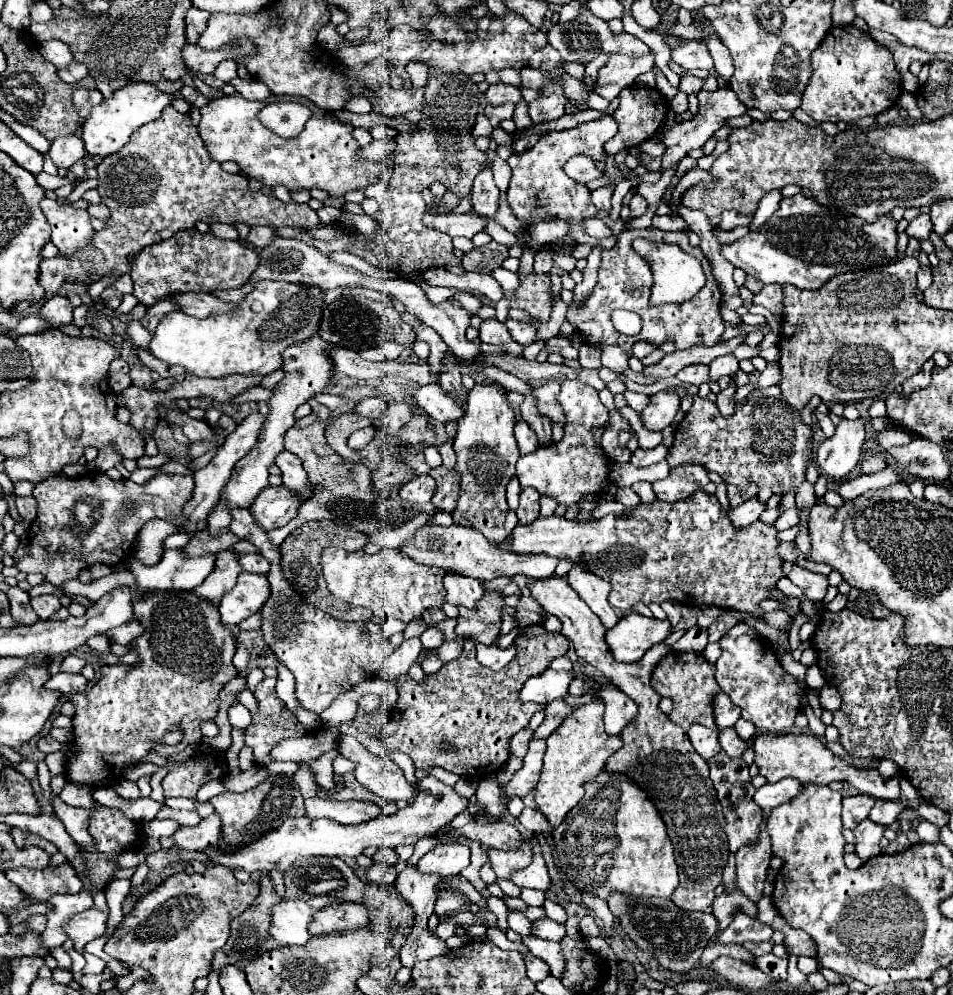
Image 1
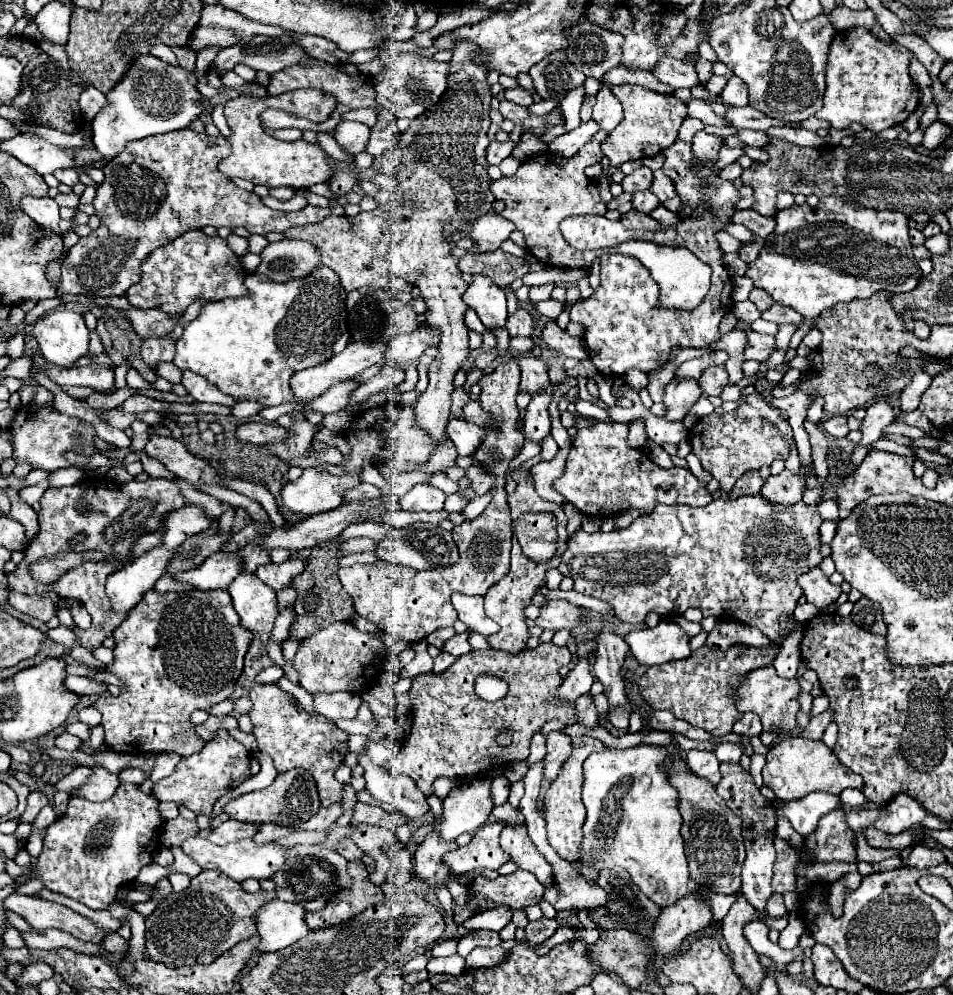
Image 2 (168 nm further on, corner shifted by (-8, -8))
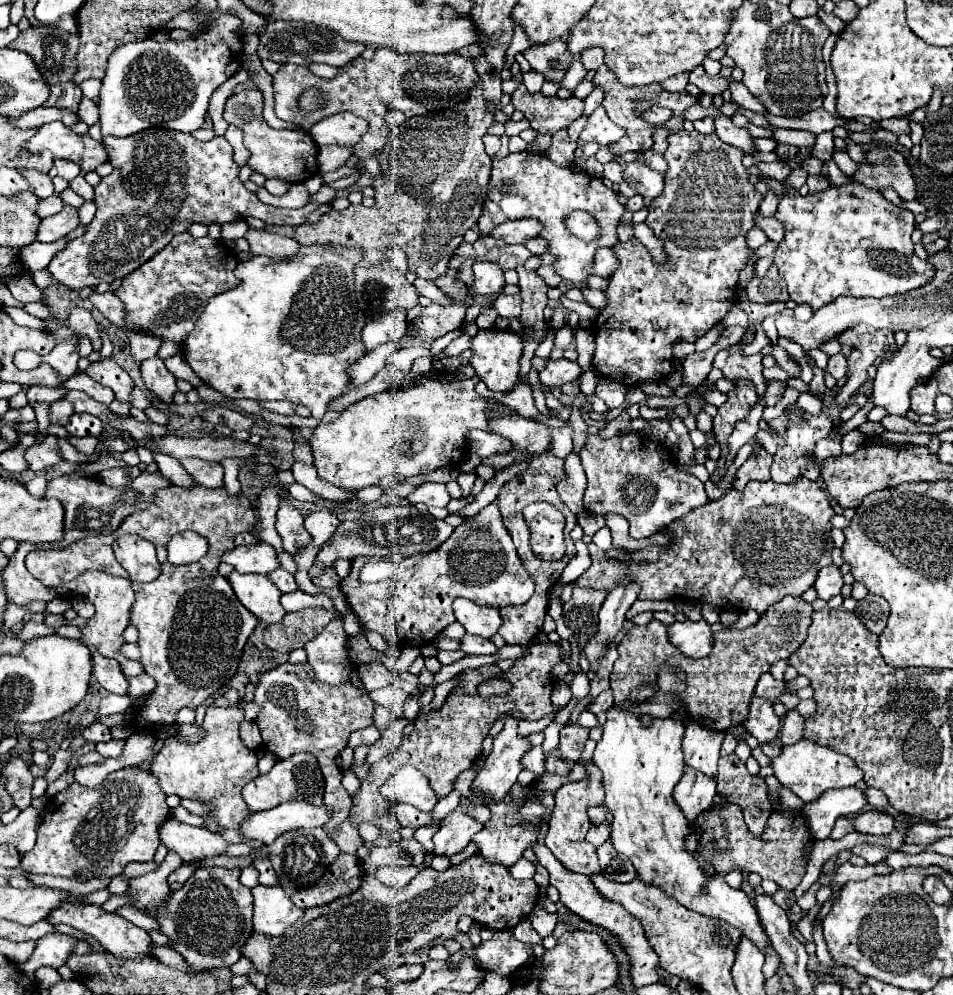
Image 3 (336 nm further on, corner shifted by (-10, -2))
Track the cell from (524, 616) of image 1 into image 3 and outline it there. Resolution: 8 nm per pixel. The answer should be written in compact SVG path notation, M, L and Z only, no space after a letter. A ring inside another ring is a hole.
M575 587L571 599L563 605L565 625L583 637L591 637L595 633L595 627L599 621L597 613L605 597L607 597L605 591Z

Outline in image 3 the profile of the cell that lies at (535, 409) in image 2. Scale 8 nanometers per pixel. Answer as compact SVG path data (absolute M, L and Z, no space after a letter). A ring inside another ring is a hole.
M549 359L547 365L539 371L539 380L547 389L575 381L577 377L579 377L579 365L565 359L559 359L559 361Z

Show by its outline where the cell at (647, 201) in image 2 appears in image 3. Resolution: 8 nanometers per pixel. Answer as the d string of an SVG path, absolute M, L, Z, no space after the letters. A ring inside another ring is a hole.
M639 161L623 165L623 179L629 187L637 189L637 193L647 201L659 197L663 191L663 175Z

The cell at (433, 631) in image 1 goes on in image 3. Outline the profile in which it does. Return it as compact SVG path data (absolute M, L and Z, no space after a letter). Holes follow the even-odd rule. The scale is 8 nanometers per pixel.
M465 635L465 637L461 639L461 649L463 649L467 655L495 655L495 653L499 651L489 639L475 637L475 635Z

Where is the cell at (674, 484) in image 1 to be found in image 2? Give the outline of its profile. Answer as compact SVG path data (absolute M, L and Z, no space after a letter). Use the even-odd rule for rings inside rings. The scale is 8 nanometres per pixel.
M575 413L573 419L577 435L565 461L565 471L553 481L553 489L561 493L569 503L573 503L581 513L607 519L627 509L639 509L643 513L649 513L659 503L687 503L693 507L703 507L713 499L707 489L699 489L699 479L691 473L689 467L663 469L655 465L645 455L645 451L629 449L625 441L625 423L593 421L579 413Z

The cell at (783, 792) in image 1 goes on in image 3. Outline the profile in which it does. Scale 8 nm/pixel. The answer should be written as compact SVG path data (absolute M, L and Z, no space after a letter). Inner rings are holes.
M843 787L825 791L817 801L807 803L803 813L807 817L813 839L827 839L837 817L853 817L861 813L867 805L865 789Z

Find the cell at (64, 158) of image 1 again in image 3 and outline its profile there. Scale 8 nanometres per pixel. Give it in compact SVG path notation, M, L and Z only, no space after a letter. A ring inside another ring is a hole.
M55 159L55 167L59 171L59 177L63 177L65 181L73 181L81 173L79 165L75 165L75 163L67 161L67 159Z

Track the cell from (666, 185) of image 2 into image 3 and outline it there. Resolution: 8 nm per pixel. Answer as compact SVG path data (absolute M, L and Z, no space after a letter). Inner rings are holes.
M649 149L649 151L645 151L643 153L643 157L645 157L645 163L647 165L651 165L653 169L659 169L659 171L667 171L667 161L663 159L663 155L659 155L659 153L655 153L653 149Z

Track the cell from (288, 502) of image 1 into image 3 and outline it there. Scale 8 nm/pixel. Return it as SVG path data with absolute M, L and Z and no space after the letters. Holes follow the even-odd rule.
M435 371L429 373L431 375L407 389L367 397L343 411L335 421L319 423L309 437L319 475L335 487L355 491L377 485L387 475L413 477L429 473L463 459L467 453L467 431L491 431L487 411L495 409L499 415L515 413L505 405L477 395L477 375L457 381L445 379Z

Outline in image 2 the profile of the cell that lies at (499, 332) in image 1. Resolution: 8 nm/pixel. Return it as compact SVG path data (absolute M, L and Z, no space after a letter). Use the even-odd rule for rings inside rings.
M475 275L473 283L465 291L463 301L473 311L477 311L477 315L483 321L483 325L487 327L487 331L493 331L495 327L505 327L505 323L507 323L505 293L489 277Z

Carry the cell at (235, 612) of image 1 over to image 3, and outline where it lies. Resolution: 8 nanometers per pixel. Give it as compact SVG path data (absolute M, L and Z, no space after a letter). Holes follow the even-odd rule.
M233 571L229 575L229 583L237 595L237 599L265 625L281 621L285 617L285 609L279 603L281 591L271 583L265 575L241 575Z

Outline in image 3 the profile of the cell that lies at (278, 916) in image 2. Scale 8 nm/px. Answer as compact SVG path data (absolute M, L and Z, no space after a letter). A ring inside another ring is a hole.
M257 885L253 893L253 931L265 935L281 935L291 923L295 923L303 911L293 905L291 897L281 887Z

